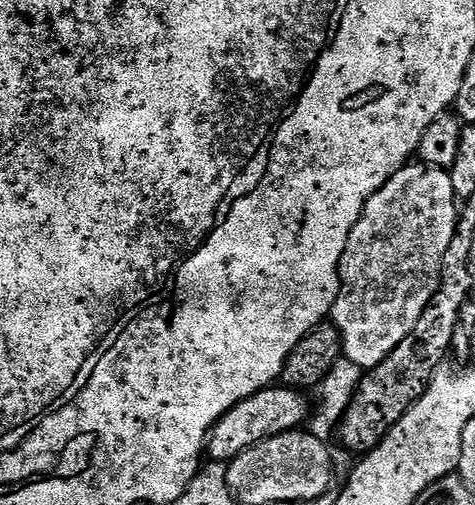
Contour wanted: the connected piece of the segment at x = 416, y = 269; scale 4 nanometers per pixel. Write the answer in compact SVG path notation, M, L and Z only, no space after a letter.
M410 162L405 167L400 168L365 204L365 209L359 218L359 222L355 222L355 226L347 238L347 246L343 250L343 258L337 267L337 291L333 298L331 323L336 326L341 335L344 359L350 360L355 366L359 366L363 370L379 366L379 362L383 362L383 358L387 358L387 354L391 354L391 350L395 350L395 346L399 346L399 342L403 342L403 338L407 338L407 334L411 334L411 330L415 330L415 322L419 322L419 317L423 315L423 310L429 305L431 285L434 283L435 277L440 273L443 254L447 254L447 246L451 243L451 238L455 234L458 215L459 202L451 190L451 178L448 171L444 168L431 168L428 164L420 162Z

